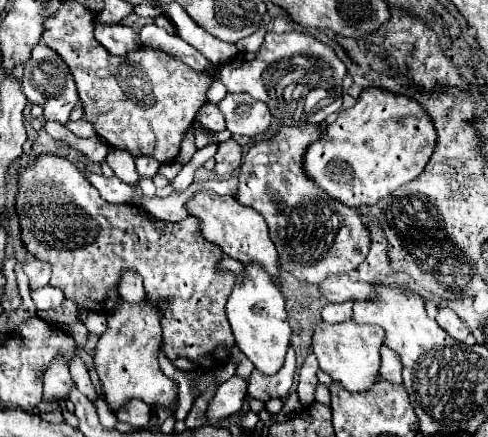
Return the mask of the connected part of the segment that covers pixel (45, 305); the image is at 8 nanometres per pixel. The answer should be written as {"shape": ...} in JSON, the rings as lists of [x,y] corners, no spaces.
{"shape":[[[43,287],[43,289],[37,289],[31,293],[33,301],[35,301],[35,307],[39,311],[49,311],[49,309],[55,309],[59,307],[63,301],[65,301],[65,293],[61,289],[55,289],[55,287]]]}

